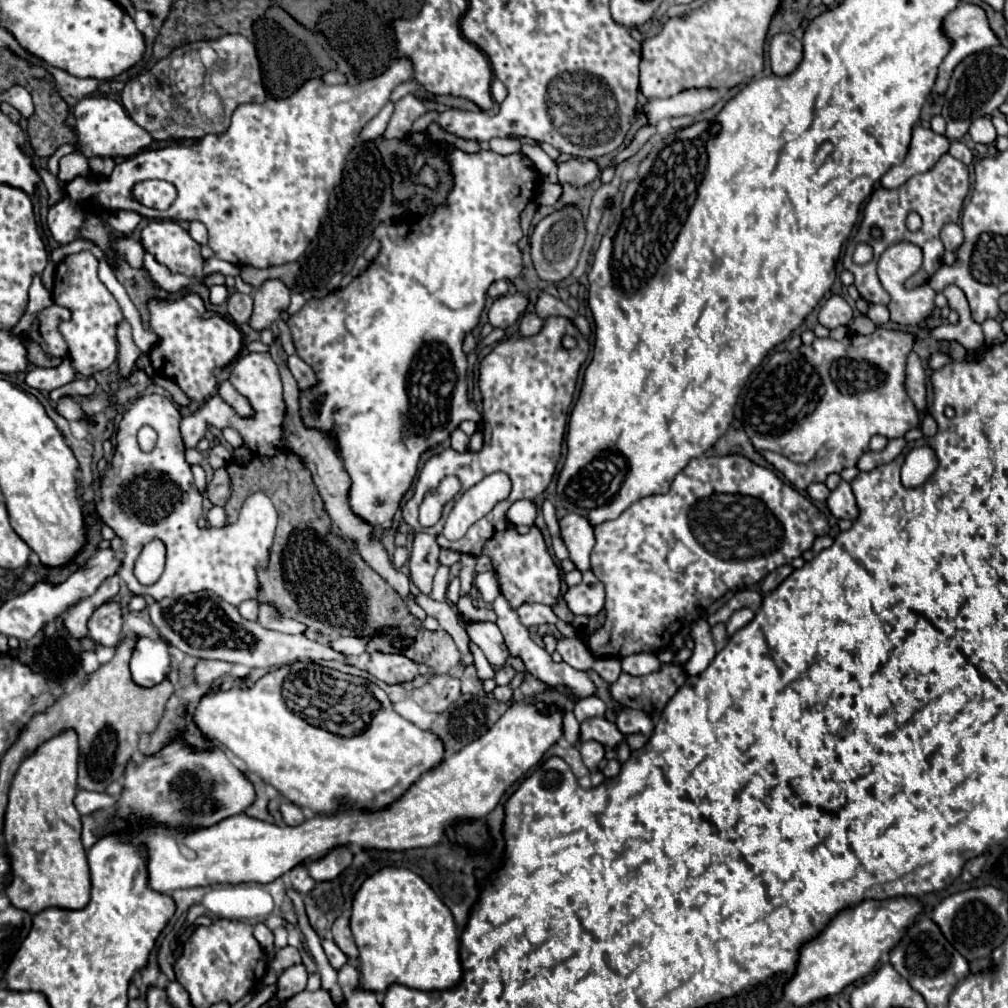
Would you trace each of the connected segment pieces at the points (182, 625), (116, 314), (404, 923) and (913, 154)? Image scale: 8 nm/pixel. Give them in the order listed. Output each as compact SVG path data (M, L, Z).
M211 591L191 593L181 599L161 599L149 605L149 615L153 625L161 631L161 635L181 649L183 653L199 659L221 659L229 663L241 663L247 667L283 667L295 661L311 659L311 661L329 661L329 659L345 659L343 653L329 649L325 643L309 641L303 635L287 635L263 629L255 621L247 621L239 615L237 609L223 609L223 601L217 601Z
M79 251L73 255L67 255L55 271L55 289L53 289L53 301L57 305L69 307L73 317L71 321L61 321L59 329L69 345L69 359L73 361L73 367L77 373L91 377L99 371L105 371L113 363L113 339L115 329L121 321L121 309L115 301L115 297L109 293L109 289L101 283L99 275L99 259L89 251Z
M387 867L371 875L355 895L351 913L351 931L359 949L359 987L369 993L385 993L389 985L399 983L419 991L445 991L461 983L463 969L459 959L459 935L451 911L441 903L435 891L413 871Z
M915 127L911 147L909 147L905 161L901 165L891 167L881 177L881 185L887 189L901 187L909 177L933 169L933 165L945 153L949 153L949 139L945 135L939 135L925 127Z

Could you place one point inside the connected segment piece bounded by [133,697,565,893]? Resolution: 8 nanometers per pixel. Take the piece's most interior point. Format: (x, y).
(469, 785)

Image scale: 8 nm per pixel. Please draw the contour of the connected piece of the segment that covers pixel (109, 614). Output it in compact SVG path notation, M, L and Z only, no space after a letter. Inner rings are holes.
M117 603L101 605L89 619L89 637L105 647L115 647L121 641L123 617Z

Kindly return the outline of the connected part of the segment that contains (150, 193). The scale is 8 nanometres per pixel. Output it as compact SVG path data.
M141 181L133 189L133 197L141 203L151 203L153 209L167 209L175 201L177 189L169 181Z

